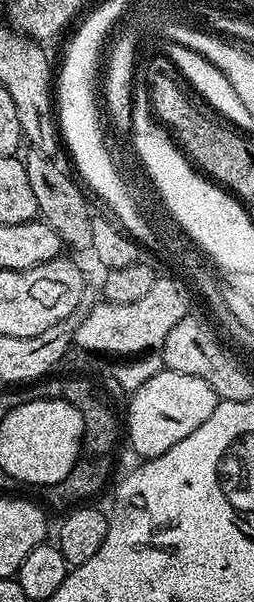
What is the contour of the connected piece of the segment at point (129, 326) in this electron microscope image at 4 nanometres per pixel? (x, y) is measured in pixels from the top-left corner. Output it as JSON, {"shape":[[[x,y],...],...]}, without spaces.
{"shape":[[[156,277],[149,296],[133,300],[133,304],[113,304],[106,300],[84,313],[81,328],[77,328],[74,345],[83,350],[96,350],[99,354],[139,356],[152,348],[162,347],[165,336],[189,313],[187,298],[175,278]]]}

